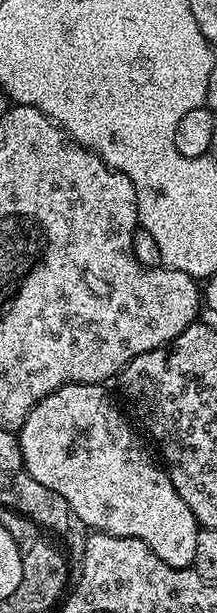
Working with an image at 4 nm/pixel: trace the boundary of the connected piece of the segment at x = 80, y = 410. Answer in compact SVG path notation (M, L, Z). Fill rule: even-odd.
M42 399L19 427L17 437L23 453L23 470L33 480L65 496L72 515L92 531L141 540L165 564L188 569L197 556L199 521L189 512L189 504L177 496L166 469L143 447L127 418L112 402L47 402Z

